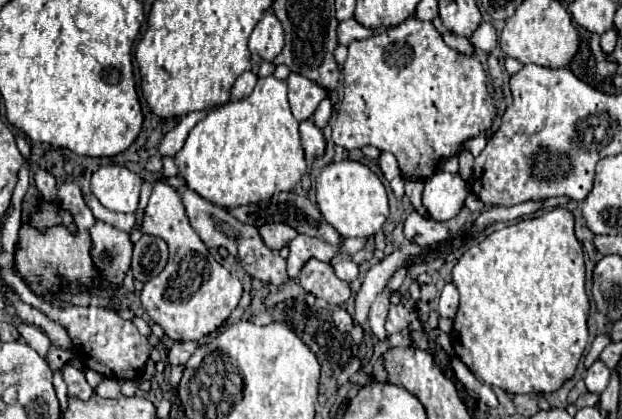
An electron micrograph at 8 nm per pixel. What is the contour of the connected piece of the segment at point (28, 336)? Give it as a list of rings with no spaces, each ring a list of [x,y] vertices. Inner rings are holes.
[[[19,324],[19,334],[27,340],[27,344],[33,350],[37,350],[39,356],[47,354],[47,348],[49,348],[51,340],[47,338],[47,334],[43,330],[39,330],[37,326],[31,326],[31,324]]]

